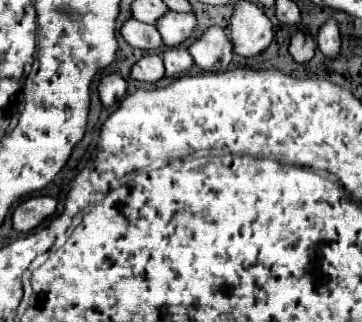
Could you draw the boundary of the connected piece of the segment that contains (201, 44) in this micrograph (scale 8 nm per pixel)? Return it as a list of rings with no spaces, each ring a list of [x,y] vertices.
[[[210,25],[200,37],[196,37],[188,51],[202,71],[224,71],[232,61],[232,43],[218,25]]]

